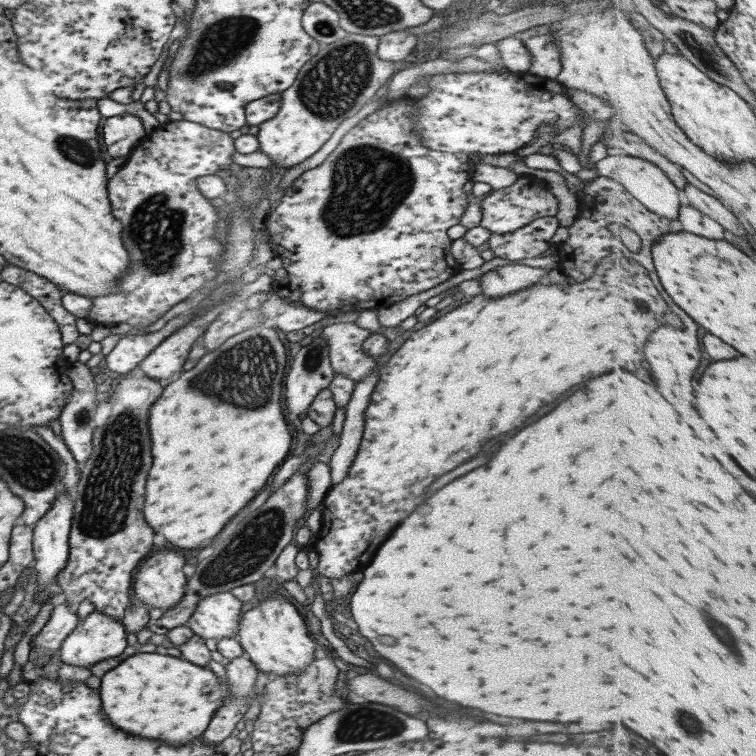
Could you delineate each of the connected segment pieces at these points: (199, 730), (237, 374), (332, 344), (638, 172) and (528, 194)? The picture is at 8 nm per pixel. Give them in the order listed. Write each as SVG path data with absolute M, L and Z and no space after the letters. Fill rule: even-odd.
M153 653L130 654L126 660L118 664L118 668L108 670L101 678L99 688L102 710L108 716L108 720L128 736L138 738L150 738L150 740L162 740L170 746L184 746L190 740L199 738L207 729L216 711L222 707L230 691L228 678L220 681L208 666L198 666L192 662L171 655Z
M270 323L250 326L227 338L218 348L208 350L190 370L164 387L162 396L150 406L150 440L152 468L146 480L144 518L168 542L184 550L200 548L258 494L274 468L288 456L292 436L282 414L282 384L286 374L286 348L280 341L279 330ZM228 394L230 400L218 404L218 396Z
M334 323L324 327L321 336L328 342L333 372L348 375L355 382L370 376L376 370L377 361L364 354L363 342L373 333L356 323Z
M608 152L608 156L594 165L595 176L612 179L616 186L624 182L625 186L638 200L641 200L652 212L666 216L670 220L679 220L682 206L685 205L685 193L674 184L674 180L665 169L651 160L625 153Z
M528 175L519 176L510 186L493 190L481 202L481 225L492 234L506 234L530 224L533 220L546 216L557 216L559 202L549 190L545 181L540 181Z

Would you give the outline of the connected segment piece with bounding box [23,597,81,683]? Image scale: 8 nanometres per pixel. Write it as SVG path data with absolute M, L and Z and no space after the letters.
M60 597L42 630L32 639L28 661L23 666L23 679L27 683L36 682L38 670L50 662L50 658L62 646L63 640L80 622L77 612Z

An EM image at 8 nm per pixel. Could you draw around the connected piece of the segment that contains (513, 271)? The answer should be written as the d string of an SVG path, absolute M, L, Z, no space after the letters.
M519 262L495 268L480 275L478 279L484 288L484 294L500 298L538 284L540 278L548 273L542 268L531 268L529 263Z

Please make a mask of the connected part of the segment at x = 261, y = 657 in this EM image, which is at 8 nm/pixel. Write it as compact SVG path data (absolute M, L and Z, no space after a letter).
M275 592L268 600L257 601L257 606L242 614L238 626L237 640L245 655L254 662L260 672L276 674L277 678L286 674L302 674L306 666L314 660L316 643L310 639L306 623L294 604Z

